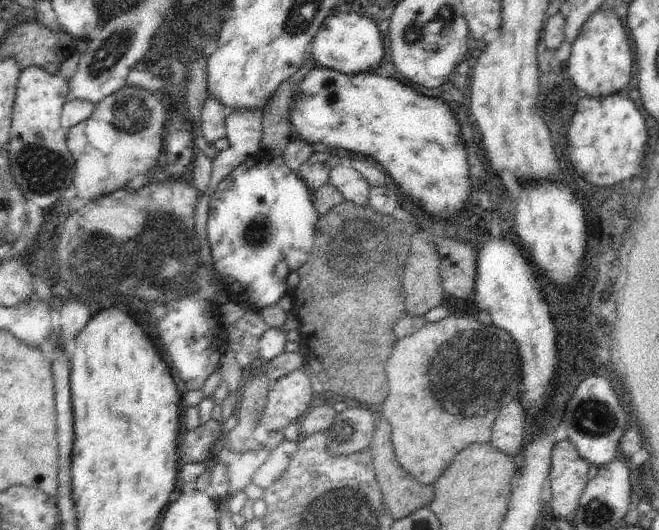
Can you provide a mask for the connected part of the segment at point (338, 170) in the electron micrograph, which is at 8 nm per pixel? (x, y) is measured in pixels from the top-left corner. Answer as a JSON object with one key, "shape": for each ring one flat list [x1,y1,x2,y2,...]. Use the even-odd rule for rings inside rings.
{"shape":[[343,161,330,172,329,183,333,184,346,201,358,206,368,206,371,185,368,179,348,162]]}

